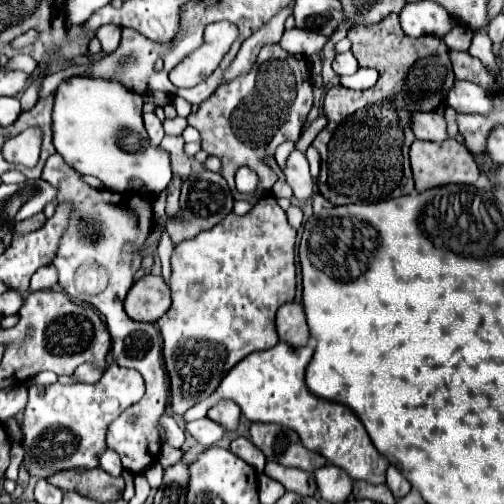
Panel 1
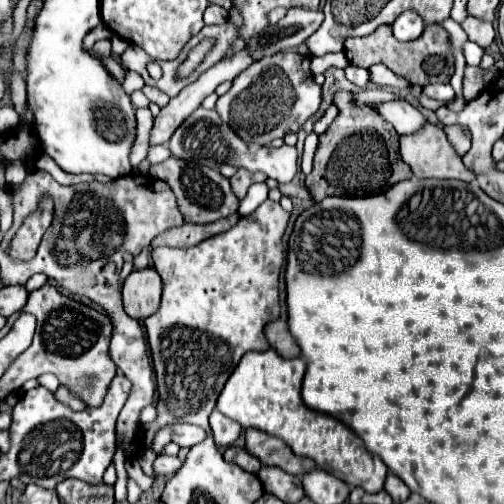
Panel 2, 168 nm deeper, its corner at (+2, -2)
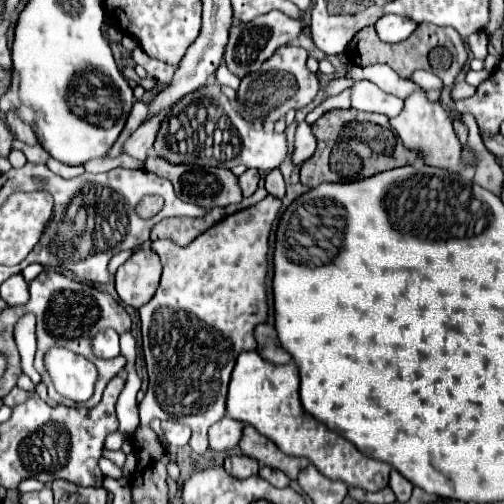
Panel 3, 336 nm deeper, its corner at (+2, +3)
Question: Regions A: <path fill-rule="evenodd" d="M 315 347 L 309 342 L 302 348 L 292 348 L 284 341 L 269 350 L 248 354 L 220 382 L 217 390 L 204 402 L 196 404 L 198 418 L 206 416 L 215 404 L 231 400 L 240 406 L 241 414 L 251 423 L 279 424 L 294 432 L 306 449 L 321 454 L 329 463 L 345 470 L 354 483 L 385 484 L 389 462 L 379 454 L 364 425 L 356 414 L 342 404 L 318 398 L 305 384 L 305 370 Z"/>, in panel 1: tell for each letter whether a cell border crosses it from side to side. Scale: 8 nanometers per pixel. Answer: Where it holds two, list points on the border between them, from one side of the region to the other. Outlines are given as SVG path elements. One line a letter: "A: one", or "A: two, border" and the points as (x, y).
A: one

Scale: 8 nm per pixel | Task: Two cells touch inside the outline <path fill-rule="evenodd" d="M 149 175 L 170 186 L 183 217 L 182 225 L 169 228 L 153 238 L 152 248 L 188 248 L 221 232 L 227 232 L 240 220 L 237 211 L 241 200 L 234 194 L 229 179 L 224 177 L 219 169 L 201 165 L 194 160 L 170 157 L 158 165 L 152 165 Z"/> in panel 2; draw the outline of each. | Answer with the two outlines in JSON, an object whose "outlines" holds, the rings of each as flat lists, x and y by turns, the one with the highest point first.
{"outlines":[[[170,157,149,168,149,175,163,180,175,194,183,223,210,224,237,213,240,199,234,194,229,179,219,169,182,158]],[[235,213,210,224,183,223,180,226,175,226,175,228,169,228,169,230,153,238,151,245,152,248,188,248,221,234,221,232,227,232,238,223,238,220,240,220,239,214]]]}

